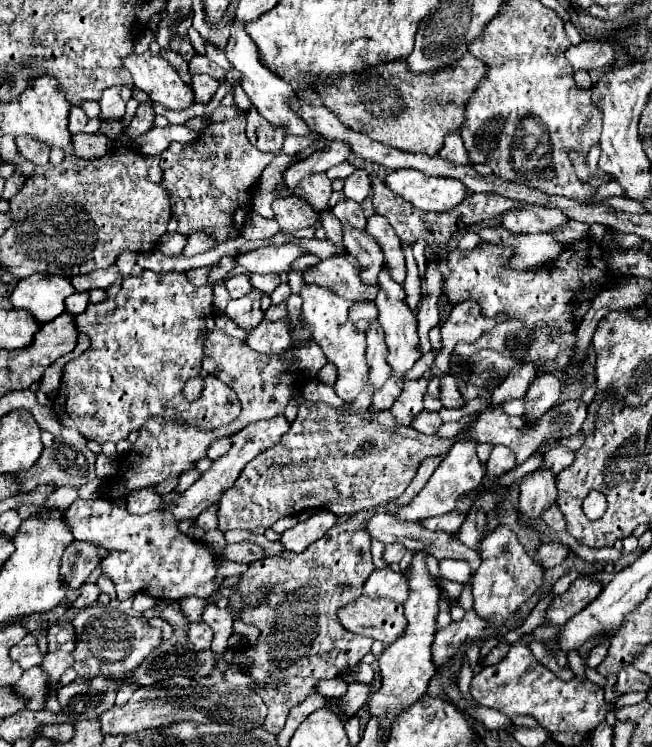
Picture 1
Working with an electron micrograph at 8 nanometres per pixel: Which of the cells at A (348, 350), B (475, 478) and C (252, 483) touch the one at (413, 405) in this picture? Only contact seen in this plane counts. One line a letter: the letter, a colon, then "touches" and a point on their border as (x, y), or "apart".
A: apart
B: apart
C: touches (393, 421)

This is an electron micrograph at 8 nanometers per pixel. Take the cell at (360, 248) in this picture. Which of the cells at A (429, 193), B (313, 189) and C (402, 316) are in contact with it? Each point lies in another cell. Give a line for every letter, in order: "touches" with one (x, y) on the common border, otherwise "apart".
A: apart
B: apart
C: touches (378, 274)

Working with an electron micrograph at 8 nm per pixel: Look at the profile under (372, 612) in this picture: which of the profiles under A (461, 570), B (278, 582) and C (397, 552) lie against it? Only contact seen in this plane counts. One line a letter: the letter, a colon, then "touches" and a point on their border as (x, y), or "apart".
A: apart
B: touches (347, 628)
C: apart

